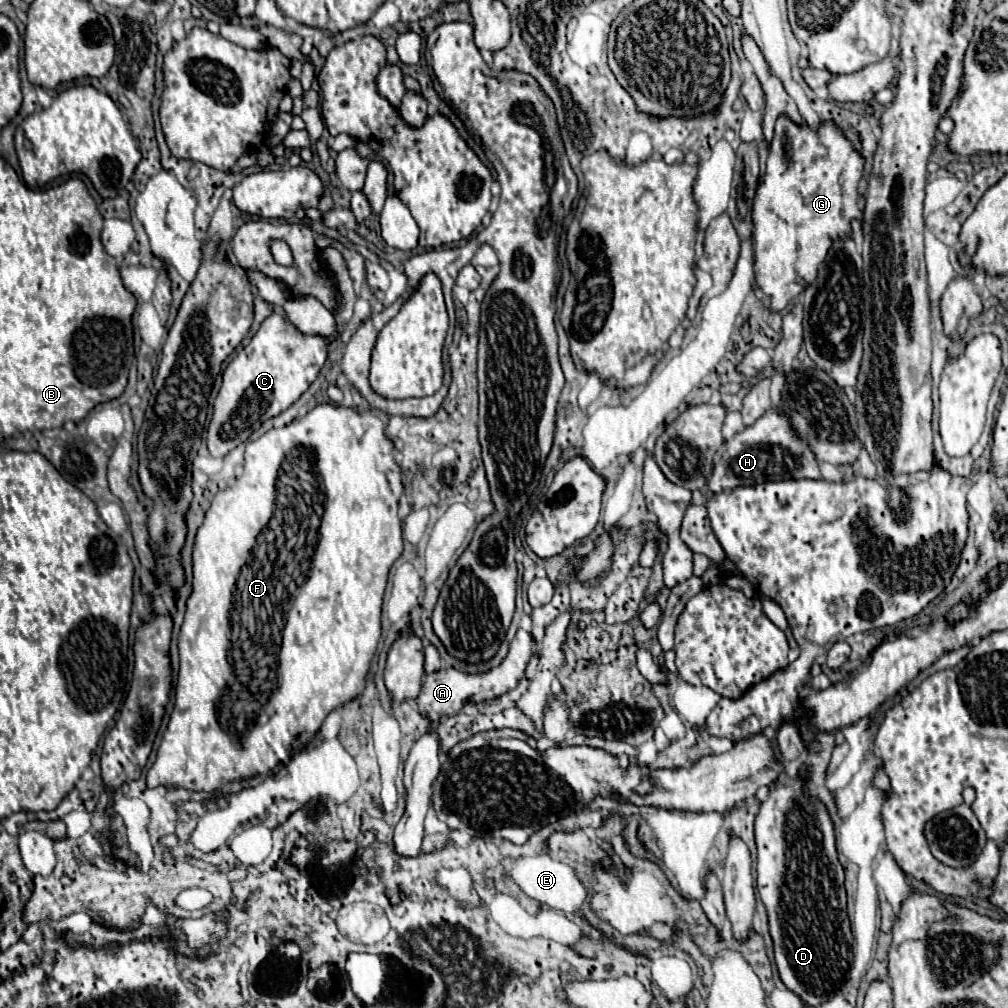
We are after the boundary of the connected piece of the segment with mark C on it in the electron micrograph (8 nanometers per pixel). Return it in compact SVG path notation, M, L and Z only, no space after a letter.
M282 314L268 316L248 346L226 366L222 388L214 402L214 416L208 426L208 450L222 458L262 426L268 418L296 402L318 378L328 358L328 340L300 334Z

